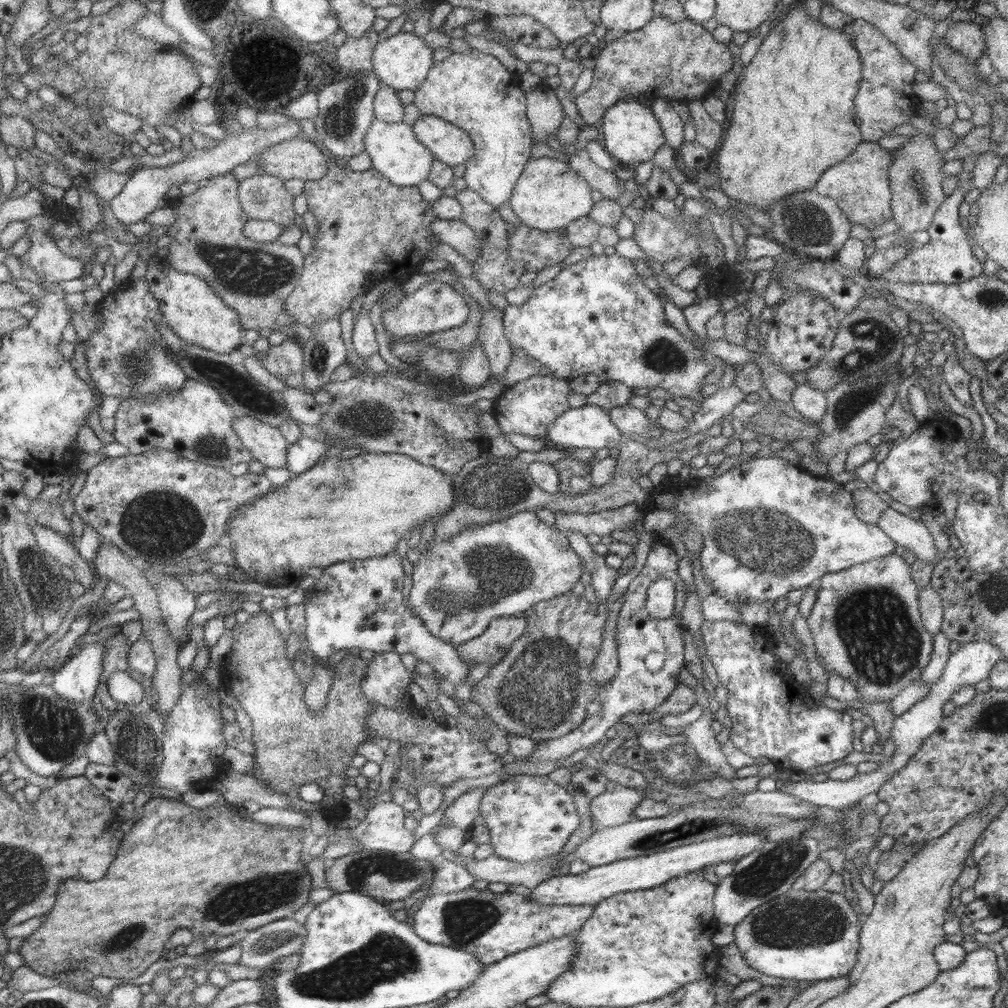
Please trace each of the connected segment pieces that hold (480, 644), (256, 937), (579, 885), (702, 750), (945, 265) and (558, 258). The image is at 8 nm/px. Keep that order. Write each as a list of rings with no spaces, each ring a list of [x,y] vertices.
[[[519,613],[519,615],[491,620],[479,636],[456,646],[457,656],[469,667],[475,666],[477,663],[483,664],[483,662],[492,662],[494,665],[508,651],[511,643],[523,634],[524,618],[525,614]]]
[[[284,917],[268,922],[238,936],[236,943],[241,950],[238,963],[260,971],[272,968],[281,958],[300,953],[303,940],[303,925],[293,919]]]
[[[763,835],[721,836],[671,848],[667,851],[655,852],[647,857],[627,858],[602,866],[590,867],[581,874],[571,875],[569,873],[566,876],[556,874],[541,884],[537,884],[526,898],[535,904],[546,904],[547,906],[595,905],[610,896],[623,892],[651,889],[664,884],[667,880],[686,876],[689,872],[697,872],[711,865],[737,862],[764,842]]]
[[[708,709],[703,710],[698,719],[683,727],[682,735],[693,747],[696,758],[706,762],[716,776],[733,780],[736,778],[735,769],[726,761],[720,744],[715,740],[716,734],[709,726],[714,720],[712,714]]]
[[[974,154],[963,158],[962,171],[957,174],[960,181],[954,191],[938,206],[927,227],[928,241],[922,245],[914,245],[906,252],[903,259],[896,260],[885,272],[879,273],[878,278],[888,282],[903,284],[959,284],[964,280],[979,276],[982,264],[971,253],[971,243],[968,242],[966,231],[960,224],[957,208],[963,202],[963,195],[968,191],[967,182],[971,181],[971,168],[975,162]]]
[[[520,224],[513,233],[508,234],[509,256],[513,260],[523,262],[526,271],[540,271],[542,268],[551,266],[551,264],[561,263],[572,248],[573,246],[569,244],[566,237],[566,229],[543,232]]]

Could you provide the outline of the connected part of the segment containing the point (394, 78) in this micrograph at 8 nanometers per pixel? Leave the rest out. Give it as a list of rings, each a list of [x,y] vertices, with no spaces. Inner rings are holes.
[[[399,31],[391,37],[381,39],[372,52],[372,72],[381,82],[382,86],[389,86],[395,90],[417,90],[425,80],[434,60],[433,49],[425,44],[421,37],[413,32]]]

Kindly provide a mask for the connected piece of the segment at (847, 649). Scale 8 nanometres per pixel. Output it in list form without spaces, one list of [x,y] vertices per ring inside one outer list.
[[[893,552],[887,556],[880,556],[879,558],[869,560],[869,562],[854,564],[845,570],[829,572],[820,576],[819,579],[820,587],[815,595],[815,603],[811,608],[809,616],[806,617],[806,623],[812,635],[816,656],[818,657],[817,660],[822,665],[825,673],[838,674],[841,678],[852,683],[859,693],[858,701],[864,702],[864,704],[890,701],[900,690],[903,690],[904,686],[916,680],[920,670],[927,664],[932,651],[932,635],[923,628],[921,622],[917,601],[917,591],[919,588],[911,580],[910,566]]]

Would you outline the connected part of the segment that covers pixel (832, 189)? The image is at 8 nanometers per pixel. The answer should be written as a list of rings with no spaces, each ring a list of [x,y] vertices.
[[[862,140],[849,156],[827,168],[817,179],[812,190],[833,199],[838,210],[847,217],[851,225],[859,224],[871,231],[892,219],[891,191],[887,178],[888,164],[891,159],[891,150],[879,147],[877,142]]]

